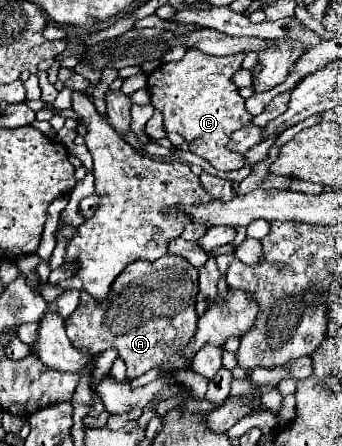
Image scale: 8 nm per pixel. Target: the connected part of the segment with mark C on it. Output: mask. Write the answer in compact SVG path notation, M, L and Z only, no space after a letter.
M186 50L180 62L160 64L148 76L150 104L162 112L166 132L180 134L186 142L192 144L192 152L210 160L216 170L240 170L246 164L246 156L230 152L226 144L236 130L242 130L252 122L252 116L244 108L244 98L238 94L238 88L230 82L232 74L240 70L240 64L246 54L236 56L208 56L198 50Z

